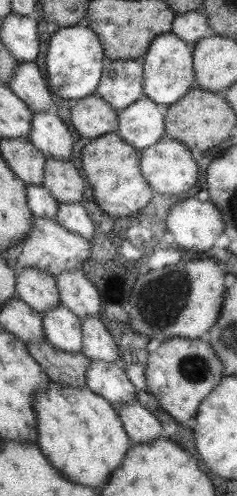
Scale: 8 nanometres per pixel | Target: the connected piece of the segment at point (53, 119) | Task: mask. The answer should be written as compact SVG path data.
M53 109L44 112L32 112L30 132L28 132L26 140L42 152L45 158L70 160L72 134Z

